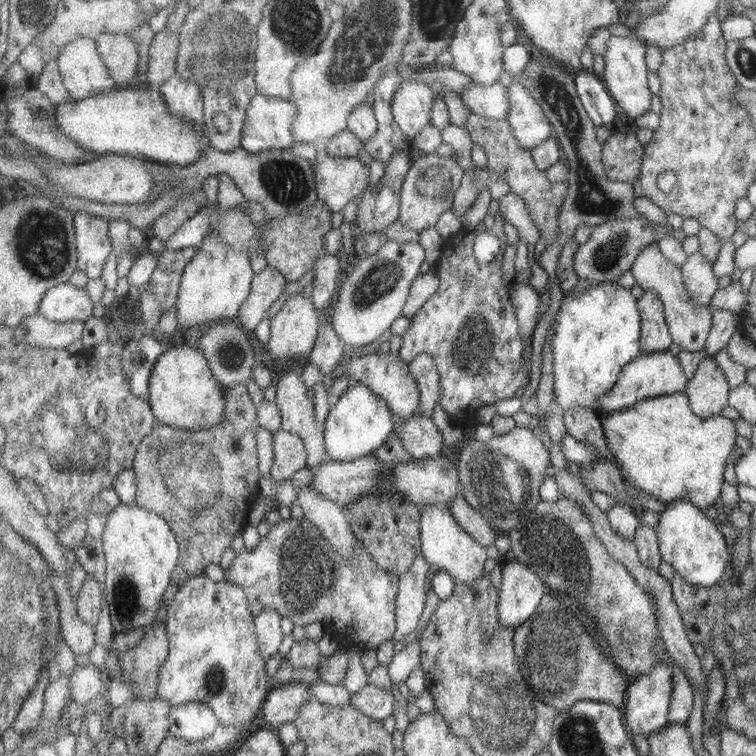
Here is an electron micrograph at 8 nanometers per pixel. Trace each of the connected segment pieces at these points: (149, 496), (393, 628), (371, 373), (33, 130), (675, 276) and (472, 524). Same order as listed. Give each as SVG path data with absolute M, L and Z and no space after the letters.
M245 385L225 391L225 398L227 416L214 430L193 432L160 423L141 444L134 463L134 468L139 471L139 500L136 504L165 518L180 541L180 560L173 580L182 584L194 576L203 575L205 566L221 562L227 548L231 548L234 536L248 526L249 513L261 495L262 474L257 454L257 432L261 428L258 408Z
M306 518L287 519L270 526L252 551L244 550L236 556L226 570L224 580L230 580L245 591L255 615L261 614L265 609L273 609L304 628L313 622L321 622L325 628L331 628L341 636L349 636L359 644L365 644L367 649L378 649L383 643L393 639L397 632L396 608L400 576L380 567L359 538L355 541L353 558L339 555L333 543L323 535L323 531Z
M376 352L360 357L343 358L341 364L333 372L332 378L334 380L341 375L347 374L349 386L356 386L357 384L369 386L371 390L389 404L390 410L395 416L405 420L420 413L420 387L410 371L410 364L400 354L394 356L389 353Z
M29 88L21 92L4 94L4 103L6 103L7 112L9 112L6 126L13 132L15 137L23 139L30 145L41 150L47 155L55 157L55 160L65 164L81 164L95 159L95 152L89 152L81 148L75 140L67 138L61 128L57 126L57 105L39 89Z
M657 242L641 250L641 254L633 263L631 273L635 275L636 282L643 286L645 291L655 291L661 297L674 343L683 351L701 352L701 350L705 350L713 328L712 306L697 306L693 302L688 286L685 285L682 268L663 256Z
M457 496L453 498L453 502L447 504L450 508L450 512L453 517L459 522L459 525L467 531L473 538L477 539L484 547L493 545L493 542L497 540L500 534L498 529L491 526L485 516L481 512L478 512L473 508L472 504L469 504L465 497Z

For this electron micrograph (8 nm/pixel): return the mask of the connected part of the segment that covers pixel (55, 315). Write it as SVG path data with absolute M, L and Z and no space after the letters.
M63 283L45 293L39 312L57 322L87 321L93 317L93 299L86 287Z

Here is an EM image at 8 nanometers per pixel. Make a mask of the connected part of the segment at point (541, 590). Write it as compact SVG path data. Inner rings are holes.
M510 562L502 570L498 614L513 629L524 625L538 610L545 594L553 590L529 565Z

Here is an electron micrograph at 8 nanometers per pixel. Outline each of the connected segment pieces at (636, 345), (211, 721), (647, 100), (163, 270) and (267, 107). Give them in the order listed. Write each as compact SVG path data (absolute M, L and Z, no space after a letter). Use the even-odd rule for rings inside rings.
M605 281L595 283L587 292L564 295L558 313L554 316L555 334L553 334L553 371L555 374L555 398L564 410L587 406L595 409L600 398L606 396L619 381L621 372L633 362L641 352L641 313L637 295L632 290Z
M192 702L172 708L170 734L187 742L199 744L209 739L219 727L219 717L207 703Z
M613 36L609 40L607 53L604 55L606 68L601 77L609 87L613 98L616 98L624 112L633 119L651 112L653 92L649 90L649 82L647 82L649 68L647 68L647 60L645 60L645 48L647 48L646 43L638 37Z
M199 247L164 250L148 282L159 304L159 312L165 315L171 307L177 306L178 292L184 277L185 267L200 252Z
M257 93L248 108L241 146L249 150L249 152L260 153L271 149L289 149L297 145L297 139L295 139L292 129L297 114L299 114L297 103L283 100L283 102L277 102L273 106L273 100L271 98Z

